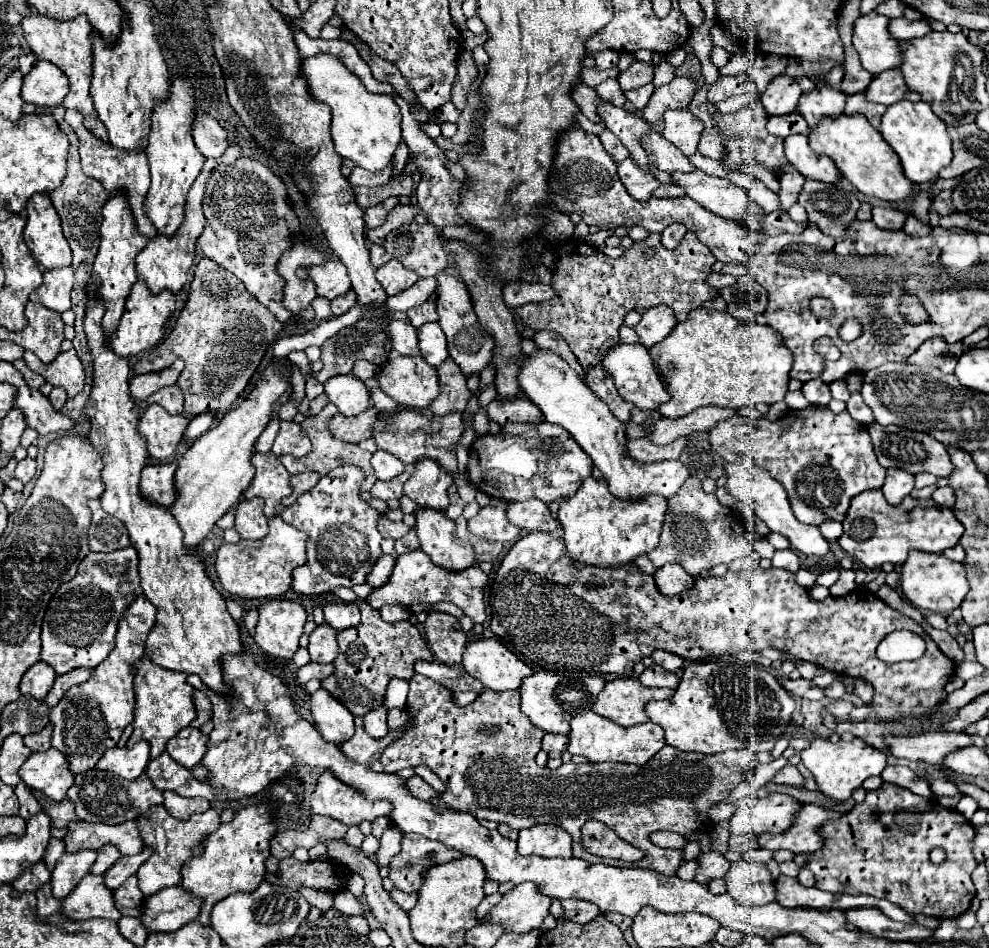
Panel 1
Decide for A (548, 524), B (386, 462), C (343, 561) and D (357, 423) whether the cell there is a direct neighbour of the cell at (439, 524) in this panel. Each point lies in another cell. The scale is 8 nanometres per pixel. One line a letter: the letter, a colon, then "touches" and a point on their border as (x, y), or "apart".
A: apart
B: apart
C: apart
D: apart

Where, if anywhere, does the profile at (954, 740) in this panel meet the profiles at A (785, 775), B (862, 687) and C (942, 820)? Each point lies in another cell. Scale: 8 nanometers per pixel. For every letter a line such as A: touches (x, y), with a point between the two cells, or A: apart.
A: apart
B: apart
C: apart

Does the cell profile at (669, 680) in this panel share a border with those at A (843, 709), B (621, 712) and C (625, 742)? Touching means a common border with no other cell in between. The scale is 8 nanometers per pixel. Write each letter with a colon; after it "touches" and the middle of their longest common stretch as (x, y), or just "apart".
A: apart
B: touches (653, 687)
C: apart

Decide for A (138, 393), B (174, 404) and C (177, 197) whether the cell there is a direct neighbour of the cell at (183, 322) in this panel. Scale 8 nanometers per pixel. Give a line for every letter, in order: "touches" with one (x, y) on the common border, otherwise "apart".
A: touches (154, 371)
B: touches (183, 396)
C: apart

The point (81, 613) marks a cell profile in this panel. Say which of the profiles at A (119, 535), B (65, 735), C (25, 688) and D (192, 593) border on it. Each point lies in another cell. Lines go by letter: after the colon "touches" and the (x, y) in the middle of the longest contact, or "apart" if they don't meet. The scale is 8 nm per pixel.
A: touches (109, 551)
B: touches (116, 632)
C: touches (49, 665)
D: touches (137, 568)

